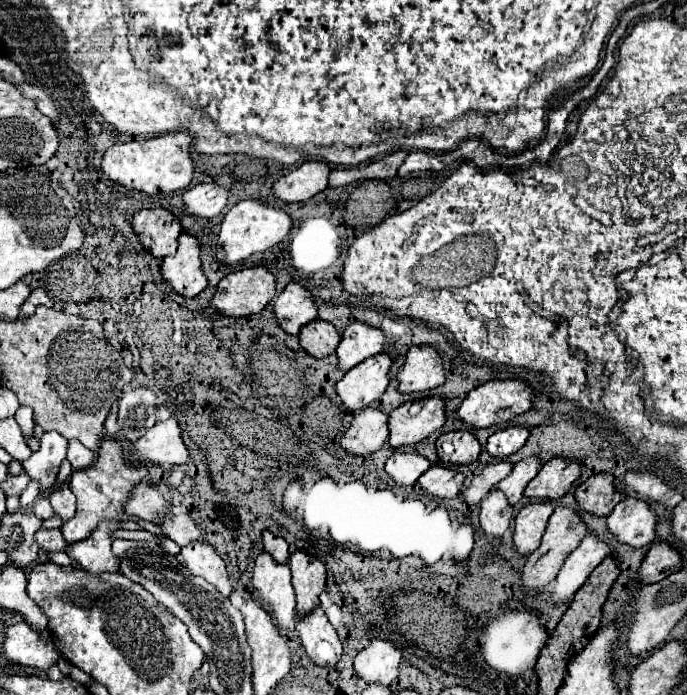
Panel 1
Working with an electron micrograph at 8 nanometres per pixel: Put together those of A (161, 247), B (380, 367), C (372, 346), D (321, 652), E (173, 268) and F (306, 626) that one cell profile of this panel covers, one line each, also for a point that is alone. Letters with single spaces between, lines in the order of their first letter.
A
B
C
D F
E

